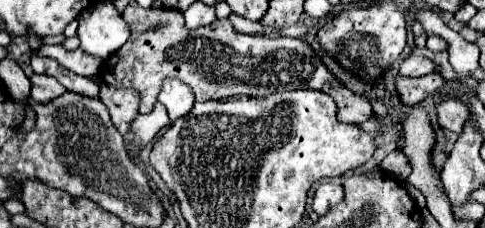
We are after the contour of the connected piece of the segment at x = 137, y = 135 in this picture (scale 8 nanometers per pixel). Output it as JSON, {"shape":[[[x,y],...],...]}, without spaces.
{"shape":[[[160,102],[154,106],[154,110],[150,114],[138,116],[132,124],[132,132],[128,136],[124,136],[124,144],[126,144],[126,150],[130,152],[130,156],[134,156],[138,150],[142,150],[168,124],[170,124],[168,110]]]}

